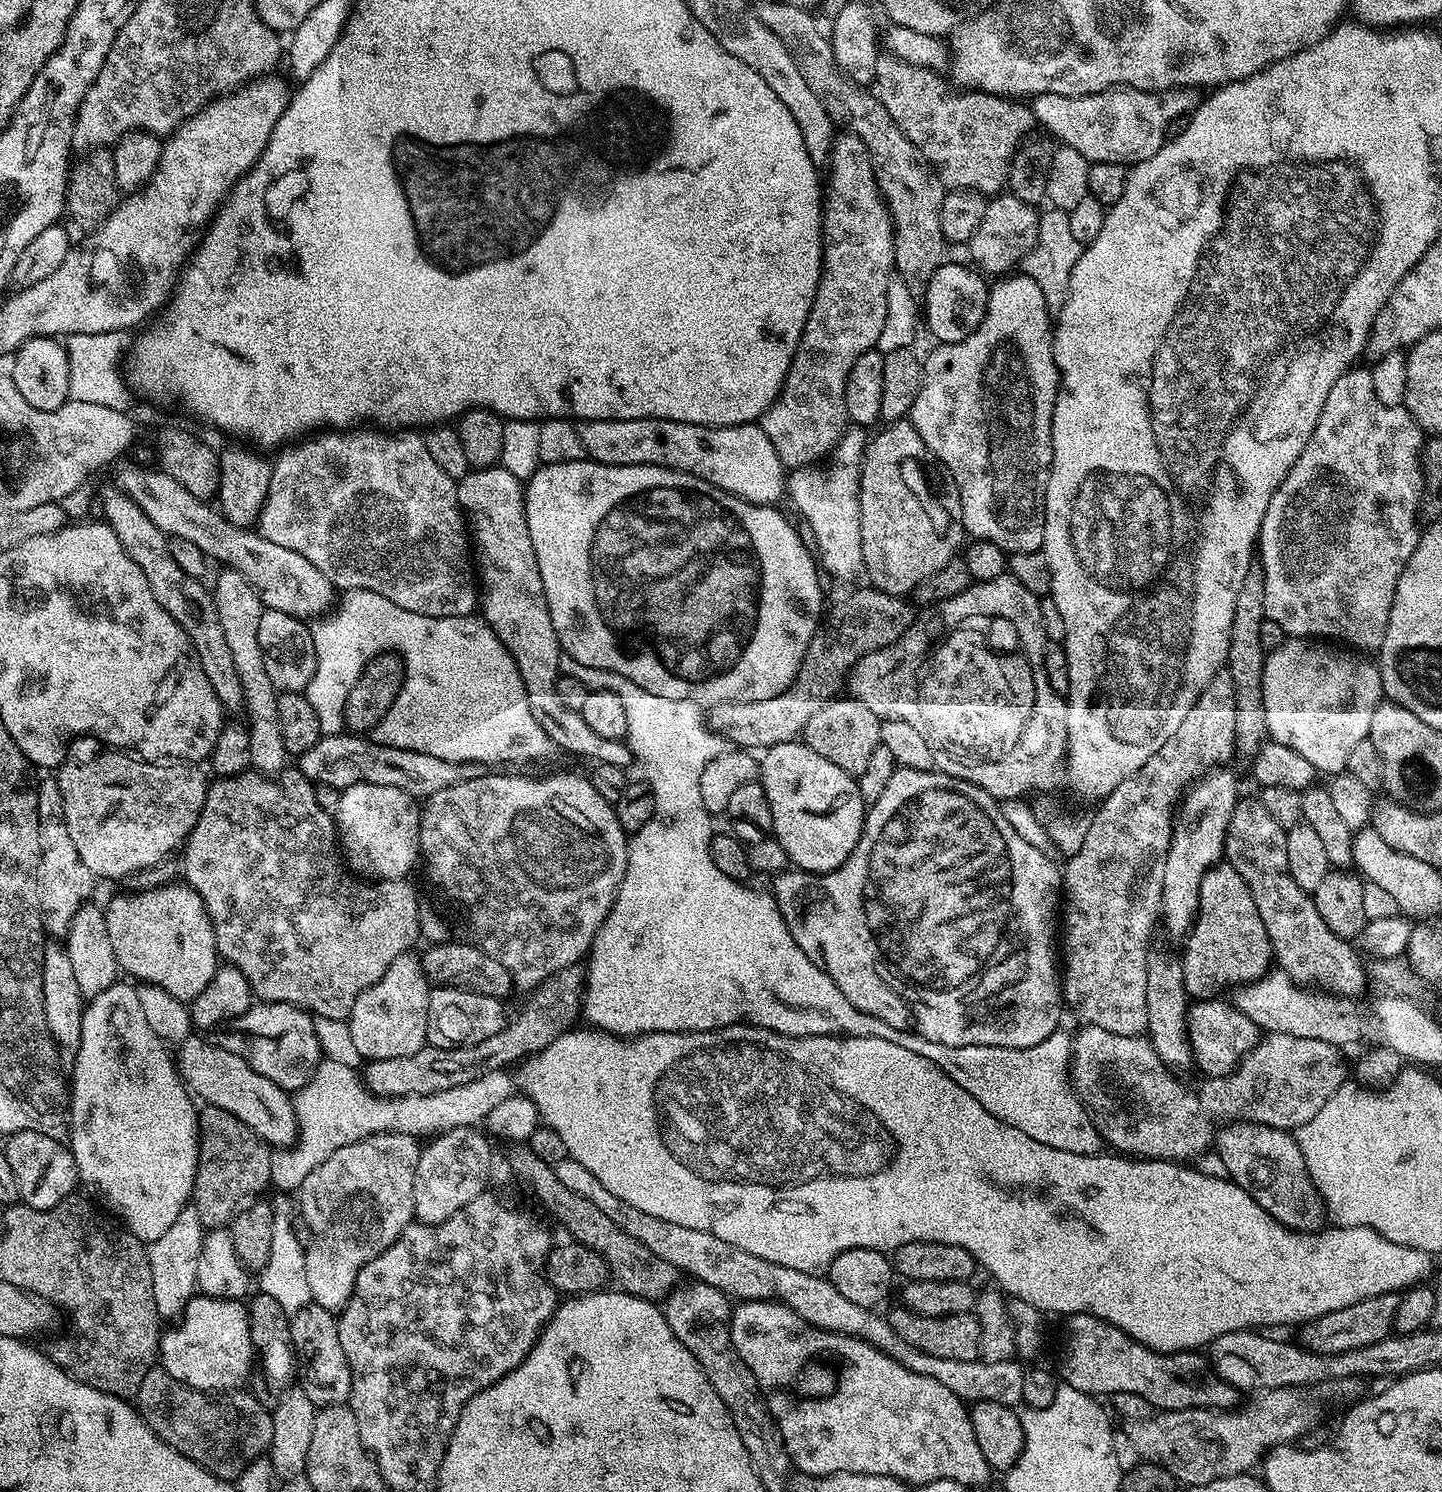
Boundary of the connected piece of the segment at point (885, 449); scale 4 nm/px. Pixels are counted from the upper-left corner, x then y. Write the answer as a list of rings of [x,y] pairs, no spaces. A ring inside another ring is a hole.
[[[907,419],[888,422],[883,425],[884,429],[876,437],[867,441],[864,450],[864,461],[860,467],[860,525],[862,526],[862,554],[864,555],[864,572],[867,583],[891,596],[904,596],[915,593],[922,581],[930,578],[938,570],[946,566],[957,555],[961,544],[952,540],[950,544],[936,544],[936,542],[924,542],[922,532],[908,530],[908,524],[930,524],[920,504],[914,500],[912,494],[906,496],[906,486],[900,478],[900,466],[898,462],[910,458],[910,460],[930,460],[928,447],[922,442],[918,430]]]

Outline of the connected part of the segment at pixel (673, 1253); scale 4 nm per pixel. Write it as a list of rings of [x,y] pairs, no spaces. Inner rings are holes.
[[[569,1158],[558,1162],[554,1167],[558,1174],[558,1182],[562,1182],[566,1190],[594,1202],[594,1206],[598,1206],[598,1210],[602,1210],[606,1218],[610,1218],[619,1228],[629,1232],[635,1240],[640,1240],[642,1246],[646,1246],[646,1250],[651,1250],[658,1258],[670,1262],[681,1273],[689,1272],[692,1275],[689,1277],[695,1278],[699,1283],[720,1288],[729,1298],[735,1298],[740,1302],[779,1300],[780,1303],[787,1304],[790,1310],[794,1310],[794,1314],[798,1314],[816,1328],[827,1332],[841,1332],[844,1336],[856,1336],[859,1340],[870,1342],[902,1366],[914,1370],[914,1374],[926,1374],[926,1378],[942,1382],[942,1386],[946,1386],[946,1390],[950,1390],[950,1394],[954,1394],[959,1400],[998,1402],[1010,1409],[1015,1409],[1021,1403],[1025,1369],[1019,1368],[1015,1359],[990,1362],[979,1358],[975,1360],[934,1358],[934,1354],[926,1354],[907,1344],[892,1328],[892,1323],[883,1315],[879,1316],[879,1311],[850,1302],[850,1298],[845,1298],[832,1285],[831,1280],[823,1275],[794,1270],[778,1262],[763,1260],[754,1254],[746,1254],[746,1250],[738,1250],[710,1234],[677,1224],[667,1225],[668,1236],[647,1236],[647,1232],[654,1227],[652,1217],[642,1214],[642,1210],[634,1210],[634,1206],[626,1206],[622,1198],[610,1194],[610,1190],[606,1190],[606,1186],[602,1186],[602,1182],[598,1182],[598,1178],[594,1178],[594,1174],[590,1174],[590,1170],[582,1166],[582,1162]]]

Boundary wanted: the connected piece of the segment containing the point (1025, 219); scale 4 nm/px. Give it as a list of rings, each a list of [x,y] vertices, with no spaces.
[[[993,195],[986,206],[986,214],[982,214],[982,222],[978,222],[978,230],[974,230],[966,245],[966,251],[972,255],[971,263],[984,274],[1004,274],[1015,269],[1036,244],[1040,215],[1033,205],[1022,202],[1014,195]]]

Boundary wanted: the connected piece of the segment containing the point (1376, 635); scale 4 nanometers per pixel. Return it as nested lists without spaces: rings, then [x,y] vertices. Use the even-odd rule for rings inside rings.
[[[1353,366],[1334,382],[1330,394],[1326,394],[1326,406],[1322,406],[1322,414],[1318,414],[1318,422],[1314,426],[1314,434],[1310,434],[1310,442],[1298,454],[1298,462],[1286,474],[1286,478],[1276,488],[1274,498],[1270,498],[1270,506],[1266,506],[1266,514],[1262,518],[1260,539],[1258,541],[1258,563],[1264,568],[1264,585],[1266,586],[1266,617],[1288,632],[1292,638],[1335,638],[1356,650],[1379,650],[1386,638],[1386,626],[1390,622],[1390,610],[1394,606],[1394,594],[1398,586],[1398,578],[1404,567],[1410,562],[1414,550],[1420,541],[1422,524],[1416,521],[1422,512],[1424,491],[1424,469],[1422,453],[1426,443],[1426,434],[1418,426],[1408,409],[1403,406],[1386,406],[1378,402],[1374,394],[1374,378],[1367,367]]]

